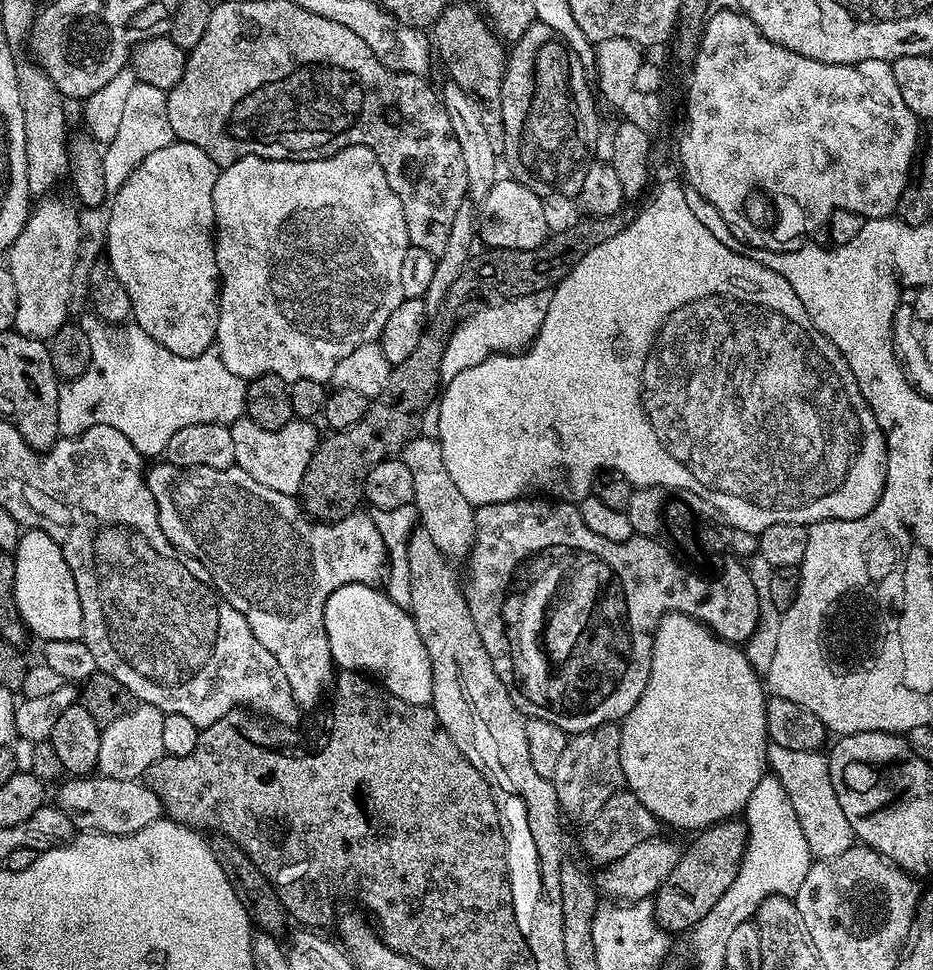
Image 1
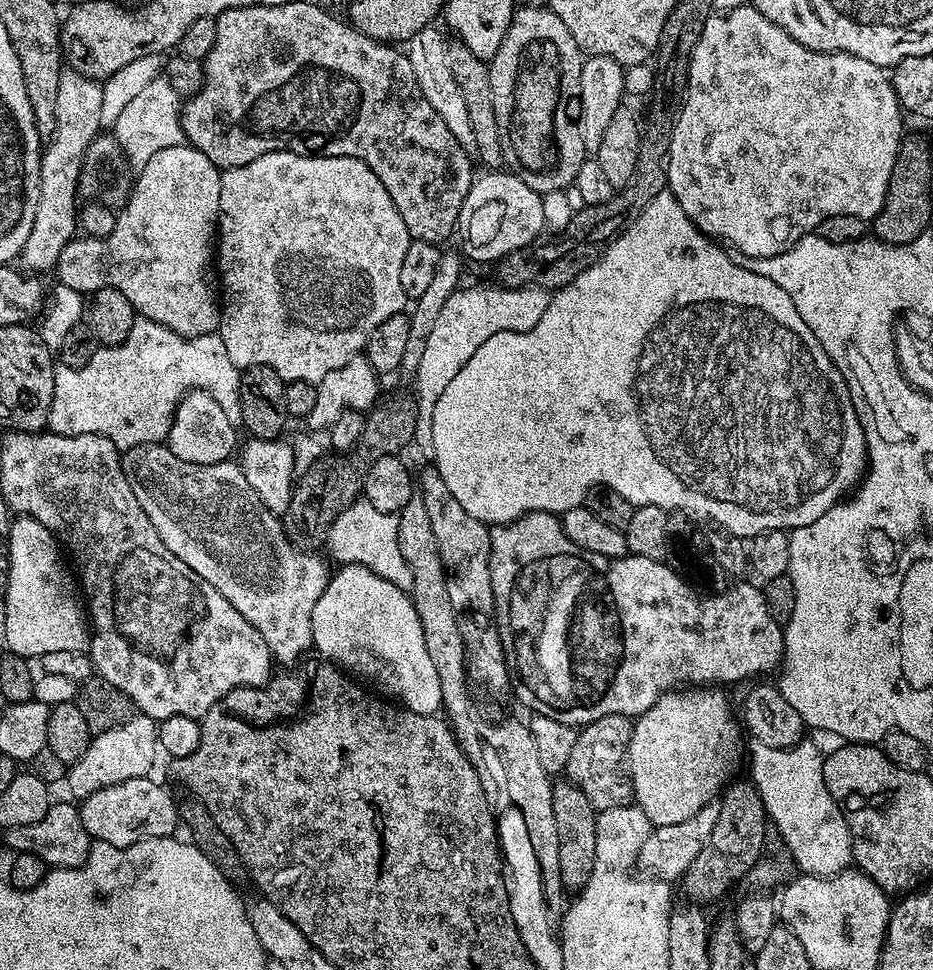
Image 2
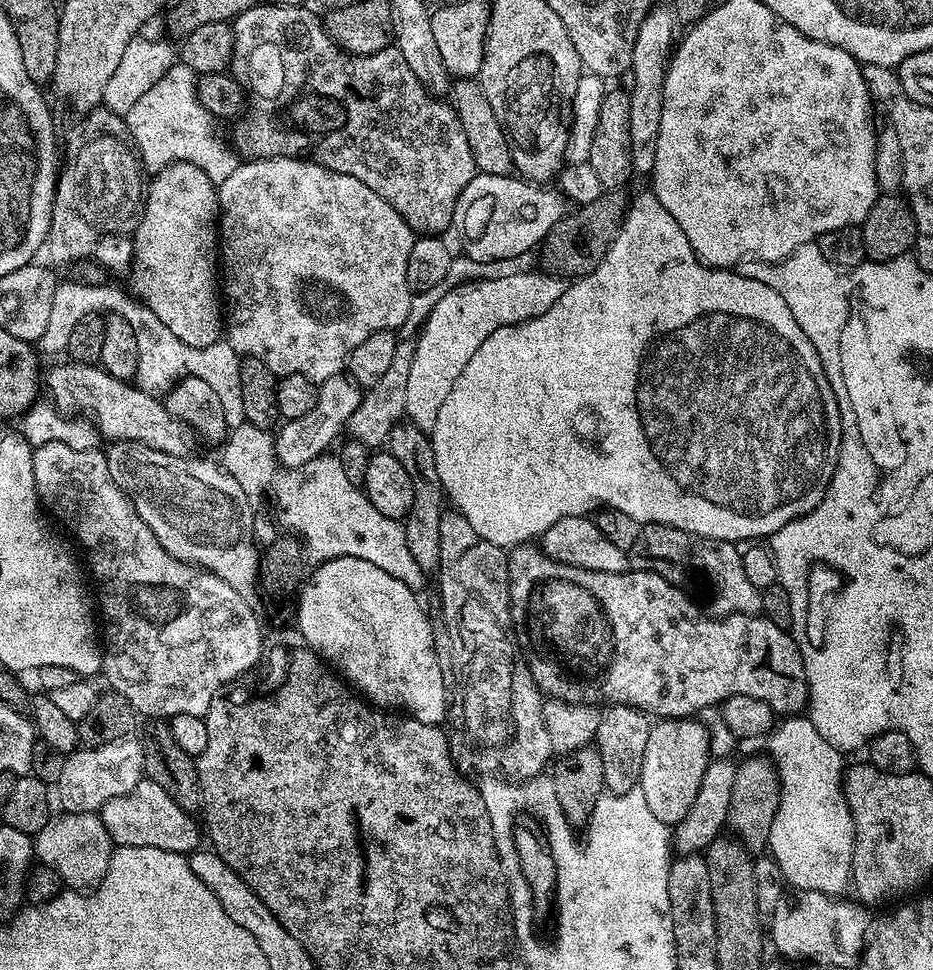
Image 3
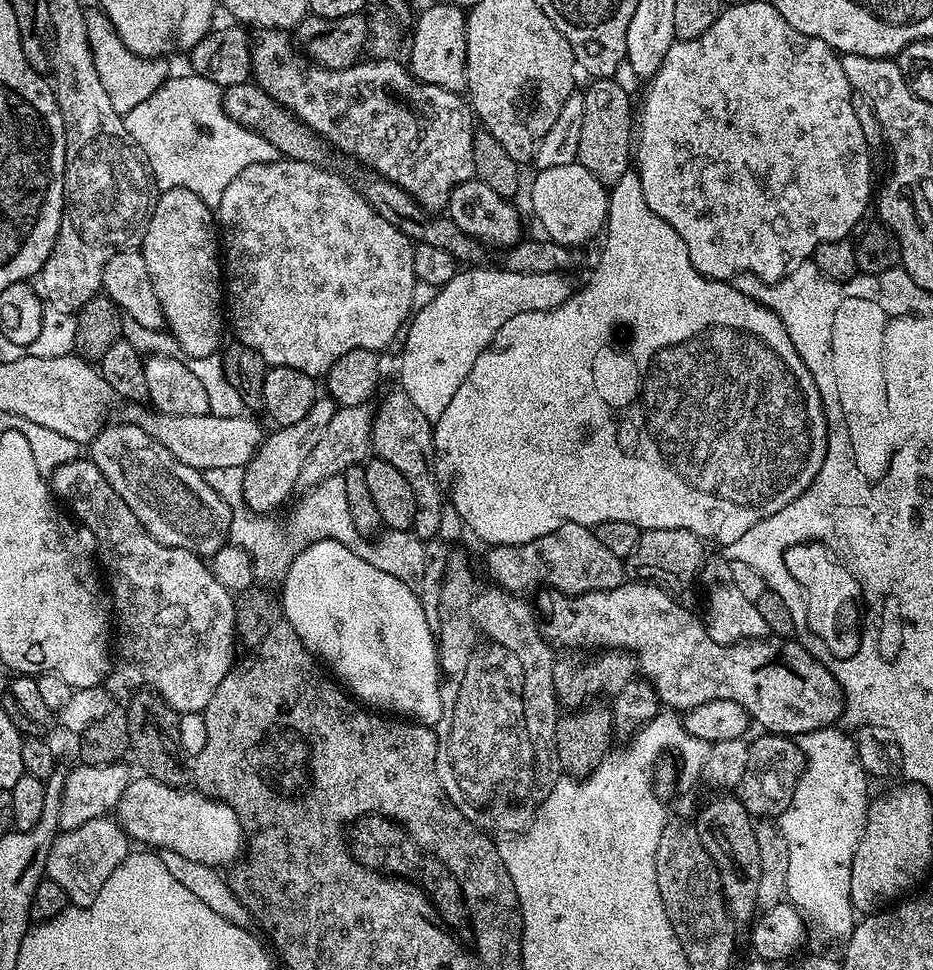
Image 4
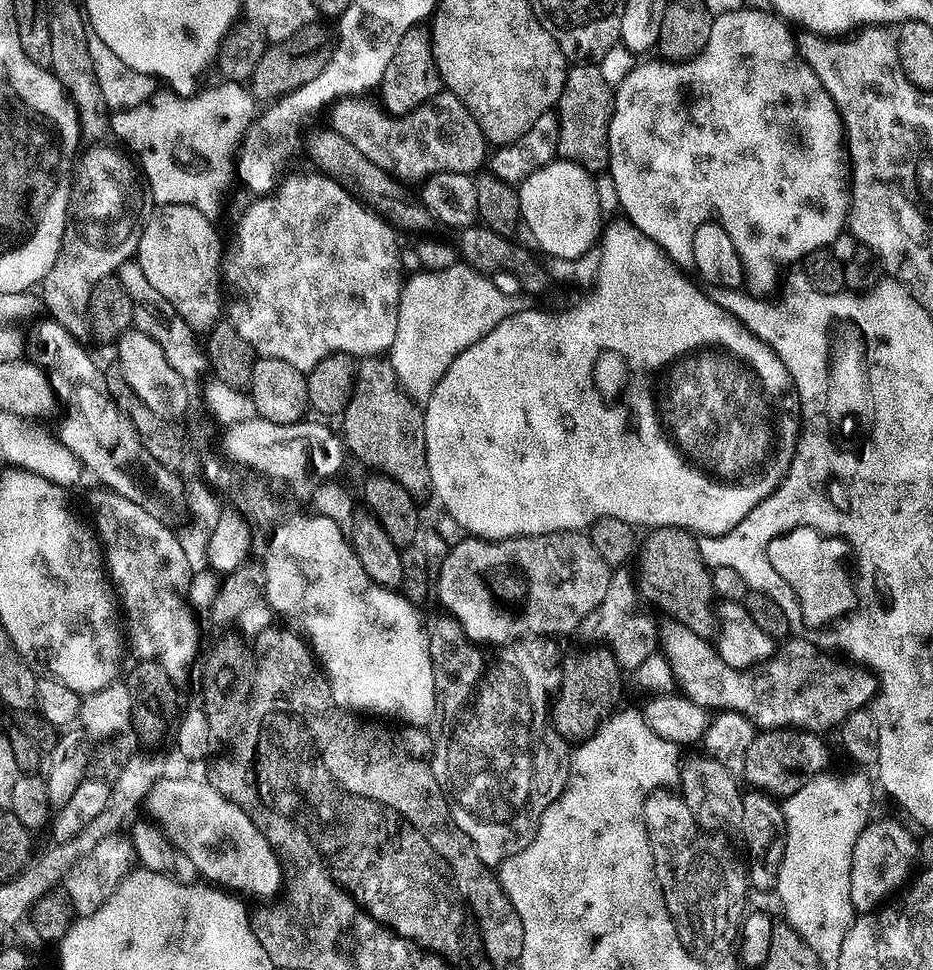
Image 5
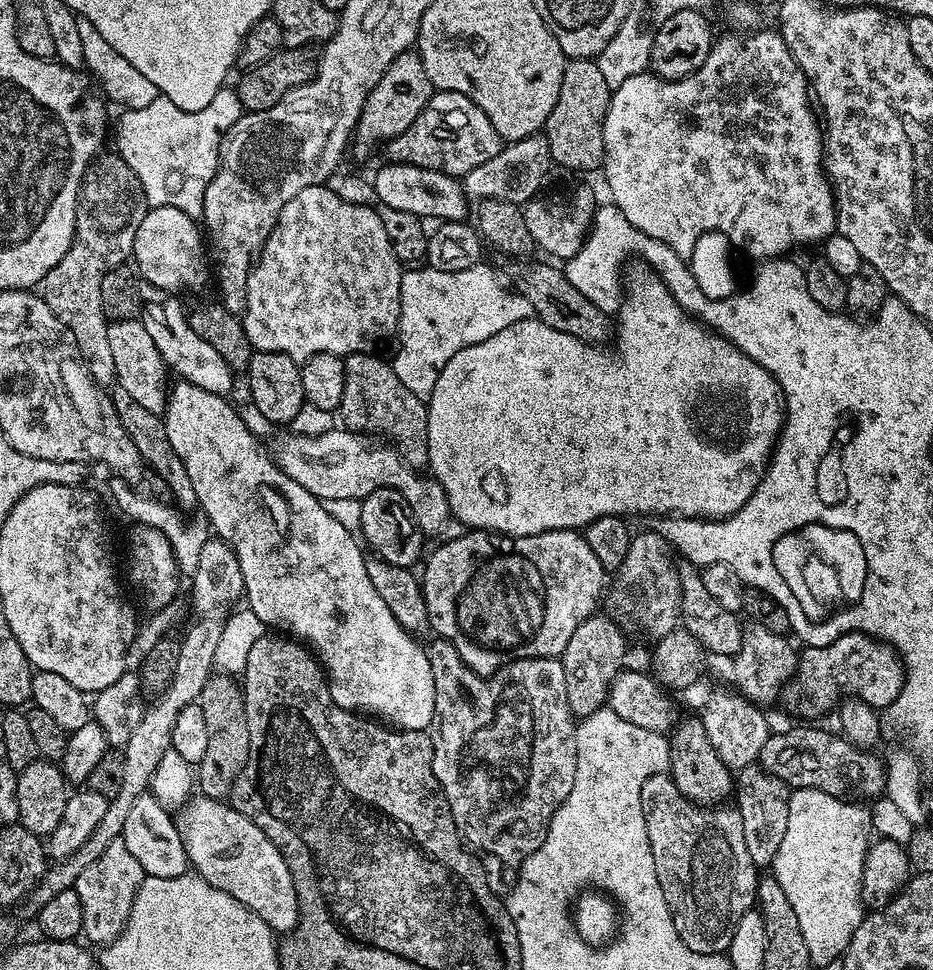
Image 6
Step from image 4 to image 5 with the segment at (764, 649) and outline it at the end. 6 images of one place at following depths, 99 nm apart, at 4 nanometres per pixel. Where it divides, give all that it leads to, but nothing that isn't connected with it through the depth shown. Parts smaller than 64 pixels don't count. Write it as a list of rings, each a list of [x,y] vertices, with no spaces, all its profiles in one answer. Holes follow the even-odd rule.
[[[676,619],[666,620],[665,624],[659,625],[658,644],[674,674],[677,689],[703,708],[742,714],[751,720],[757,729],[798,728],[801,732],[825,734],[824,732],[830,731],[831,728],[832,731],[839,729],[850,714],[867,709],[871,705],[868,703],[871,702],[872,695],[877,695],[876,678],[867,668],[853,666],[848,662],[839,664],[835,660],[837,659],[835,655],[829,654],[816,644],[811,644],[808,640],[789,638],[783,641],[777,647],[776,653],[764,663],[751,668],[735,668],[726,666],[726,662],[722,662],[715,647],[705,637],[694,634],[694,630],[690,630]]]

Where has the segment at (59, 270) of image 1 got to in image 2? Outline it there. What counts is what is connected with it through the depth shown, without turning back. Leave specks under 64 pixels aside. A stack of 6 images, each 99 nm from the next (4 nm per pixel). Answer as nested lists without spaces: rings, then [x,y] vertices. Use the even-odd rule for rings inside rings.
[[[65,67],[58,78],[56,129],[42,148],[38,210],[34,213],[34,226],[30,230],[30,238],[26,238],[26,246],[19,254],[19,259],[24,260],[23,267],[29,273],[51,273],[58,258],[63,256],[71,245],[68,243],[71,242],[72,235],[78,232],[76,195],[80,192],[84,156],[92,141],[102,132],[103,89],[101,81],[86,78],[69,67]]]

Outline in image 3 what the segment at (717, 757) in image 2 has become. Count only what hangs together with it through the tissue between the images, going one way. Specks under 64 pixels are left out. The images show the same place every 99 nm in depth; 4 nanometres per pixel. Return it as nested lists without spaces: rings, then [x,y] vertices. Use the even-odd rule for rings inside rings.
[[[696,718],[679,720],[661,719],[652,724],[650,738],[646,738],[646,754],[642,758],[642,770],[638,786],[658,822],[675,826],[686,818],[698,786],[702,786],[702,774],[710,759],[710,732]]]

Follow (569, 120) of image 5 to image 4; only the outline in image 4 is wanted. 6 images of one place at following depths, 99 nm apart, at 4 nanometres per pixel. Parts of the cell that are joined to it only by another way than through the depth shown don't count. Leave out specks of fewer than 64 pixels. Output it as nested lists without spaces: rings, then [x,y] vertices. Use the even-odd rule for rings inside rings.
[[[596,78],[591,81],[592,85],[582,92],[584,98],[584,117],[582,118],[582,132],[578,134],[577,161],[590,170],[598,182],[605,186],[611,186],[622,178],[622,174],[630,171],[630,147],[632,144],[632,133],[630,128],[634,126],[634,108],[632,112],[633,97],[622,86],[618,86],[615,78]]]

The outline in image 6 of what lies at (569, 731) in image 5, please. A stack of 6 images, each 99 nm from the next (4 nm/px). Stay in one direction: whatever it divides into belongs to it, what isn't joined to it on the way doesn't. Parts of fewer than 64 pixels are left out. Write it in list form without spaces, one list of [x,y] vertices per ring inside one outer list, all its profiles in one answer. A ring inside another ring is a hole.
[[[605,614],[587,616],[574,630],[566,650],[558,658],[566,674],[566,698],[573,717],[594,714],[608,703],[608,691],[614,678],[625,667],[624,634],[621,625]]]

